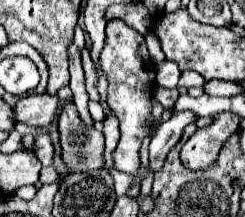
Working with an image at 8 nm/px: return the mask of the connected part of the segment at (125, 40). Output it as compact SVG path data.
M112 20L106 28L106 44L100 54L100 66L108 74L108 104L116 118L120 120L120 142L118 148L112 152L114 164L120 172L126 172L134 178L132 186L128 188L130 198L140 198L140 180L138 180L138 168L140 168L140 158L138 150L148 134L146 118L152 110L152 90L156 86L156 72L154 72L154 62L148 56L144 36L126 26L120 20Z

